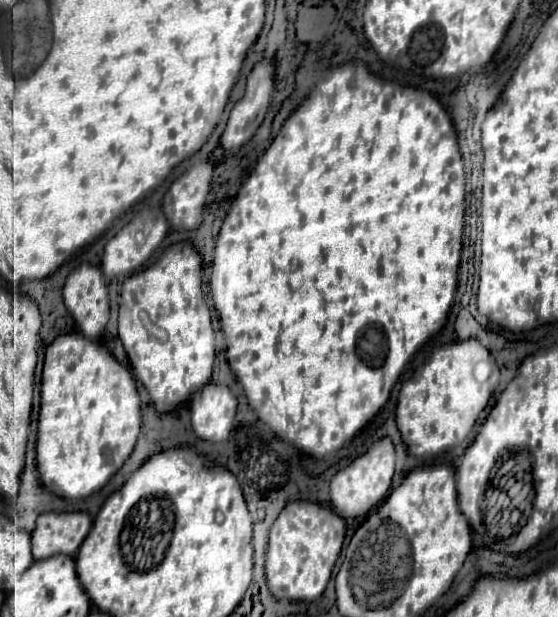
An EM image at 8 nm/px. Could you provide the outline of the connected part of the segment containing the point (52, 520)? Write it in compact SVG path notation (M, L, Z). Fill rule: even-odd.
M44 513L36 521L32 533L34 559L42 561L54 555L74 557L90 531L90 517L86 513Z

